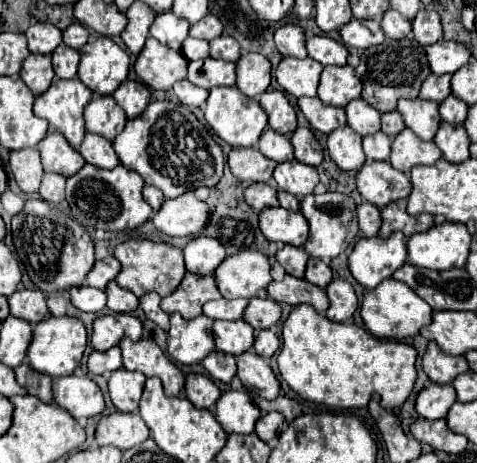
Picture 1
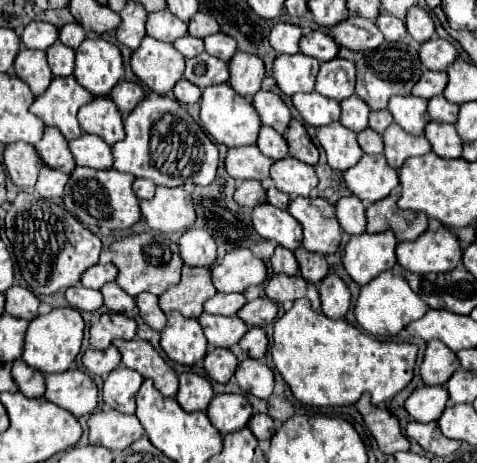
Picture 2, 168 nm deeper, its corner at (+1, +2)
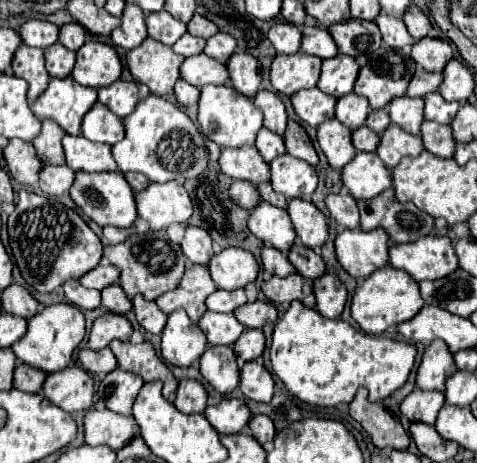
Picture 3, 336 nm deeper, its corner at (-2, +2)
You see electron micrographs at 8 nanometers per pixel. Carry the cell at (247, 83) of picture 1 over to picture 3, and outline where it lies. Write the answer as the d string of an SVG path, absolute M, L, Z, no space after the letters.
M240 51L228 59L226 67L230 73L232 87L246 97L254 97L256 91L260 89L260 65L256 57Z

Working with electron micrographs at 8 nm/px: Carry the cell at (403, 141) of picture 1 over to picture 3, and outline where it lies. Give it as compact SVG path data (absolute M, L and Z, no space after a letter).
M388 125L388 129L382 133L380 145L376 149L378 157L382 159L382 163L388 169L394 169L404 155L416 157L422 151L424 151L424 145L422 145L420 137L406 133L398 125Z

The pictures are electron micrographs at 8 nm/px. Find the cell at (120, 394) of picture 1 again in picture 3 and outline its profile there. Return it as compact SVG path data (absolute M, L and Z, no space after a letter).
M114 369L106 377L100 379L96 387L96 395L100 401L104 401L104 405L110 411L120 413L120 415L130 415L132 403L142 385L144 385L142 377L122 371L122 369Z

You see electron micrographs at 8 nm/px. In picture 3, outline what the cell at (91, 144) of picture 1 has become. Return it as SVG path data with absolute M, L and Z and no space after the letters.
M66 135L62 147L66 153L66 165L74 171L118 171L110 145L106 143L92 143L82 135Z

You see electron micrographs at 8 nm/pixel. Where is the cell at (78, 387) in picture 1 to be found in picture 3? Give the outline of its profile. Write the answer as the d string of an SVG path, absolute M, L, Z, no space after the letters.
M70 365L62 371L48 373L42 391L54 405L68 413L86 411L92 407L94 379L82 367Z

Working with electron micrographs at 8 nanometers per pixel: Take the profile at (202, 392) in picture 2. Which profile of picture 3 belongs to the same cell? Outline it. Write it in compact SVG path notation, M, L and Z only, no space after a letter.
M184 379L178 385L176 391L176 399L174 399L174 407L180 413L202 413L206 407L206 389L192 379Z

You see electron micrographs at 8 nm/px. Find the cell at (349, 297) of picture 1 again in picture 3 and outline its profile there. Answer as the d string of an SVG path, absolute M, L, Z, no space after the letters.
M324 275L314 281L316 309L320 315L336 319L346 305L346 287L336 275Z

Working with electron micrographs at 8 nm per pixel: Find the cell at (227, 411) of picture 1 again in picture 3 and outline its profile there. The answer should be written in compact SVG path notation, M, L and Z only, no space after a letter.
M222 399L218 405L208 405L204 417L220 435L230 435L240 433L248 425L250 411L240 399Z

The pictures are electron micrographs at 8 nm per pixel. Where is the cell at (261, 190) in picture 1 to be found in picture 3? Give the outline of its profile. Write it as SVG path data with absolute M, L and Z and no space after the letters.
M234 181L230 185L230 197L232 197L232 201L236 201L236 205L240 205L242 209L248 209L248 211L252 211L262 201L258 189L248 181Z

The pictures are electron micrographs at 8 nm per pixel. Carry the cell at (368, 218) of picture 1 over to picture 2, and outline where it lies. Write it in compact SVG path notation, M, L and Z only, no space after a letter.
M353 195L343 197L337 205L337 219L341 221L343 231L349 235L361 235L365 233L367 217L365 217L365 203Z

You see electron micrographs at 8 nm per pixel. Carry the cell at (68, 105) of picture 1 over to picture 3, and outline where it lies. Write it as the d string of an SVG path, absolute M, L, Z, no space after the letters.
M72 77L52 79L46 93L32 103L34 115L56 121L68 135L80 135L84 113L96 103L96 89L76 83Z

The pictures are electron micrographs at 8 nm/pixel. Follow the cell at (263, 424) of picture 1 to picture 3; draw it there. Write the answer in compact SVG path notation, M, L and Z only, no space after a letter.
M252 415L252 417L250 417L250 421L248 421L248 427L250 427L250 431L252 431L254 439L256 439L260 445L264 445L264 443L272 441L272 439L274 439L274 435L276 435L272 419L270 419L270 417L266 417L266 415Z

